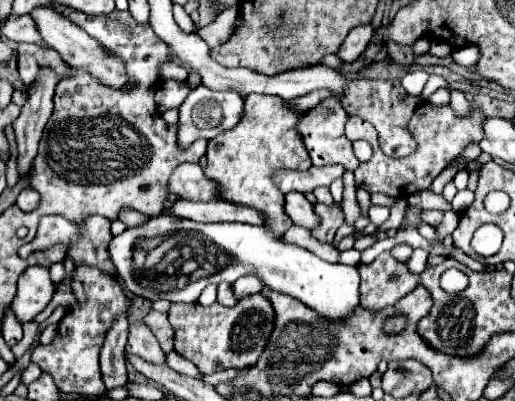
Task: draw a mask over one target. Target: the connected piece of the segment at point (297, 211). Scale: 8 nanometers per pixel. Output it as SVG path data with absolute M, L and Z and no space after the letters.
M300 192L286 194L286 214L290 214L294 224L300 224L300 226L304 226L308 230L318 224L318 216L314 214L312 204Z

